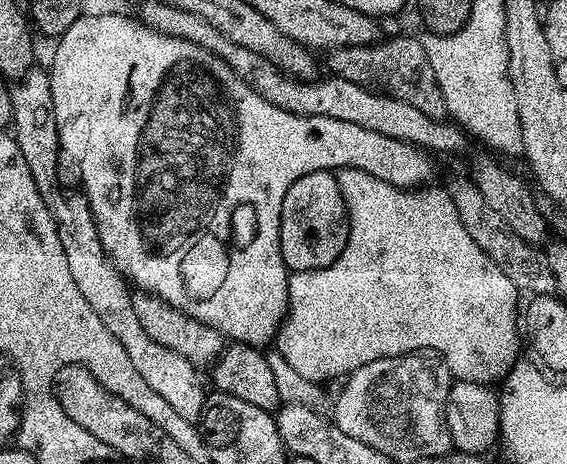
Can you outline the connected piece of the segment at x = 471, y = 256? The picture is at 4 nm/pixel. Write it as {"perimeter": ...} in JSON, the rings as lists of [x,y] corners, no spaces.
{"perimeter":[[[350,166],[335,171],[335,176],[338,180],[338,188],[342,188],[342,200],[348,209],[346,248],[342,248],[342,256],[338,256],[338,260],[334,260],[334,264],[330,264],[326,268],[293,270],[289,273],[288,315],[284,317],[280,332],[274,339],[275,349],[279,350],[280,355],[286,360],[286,364],[292,365],[294,372],[306,376],[306,380],[328,384],[331,378],[347,379],[348,375],[353,374],[358,368],[362,368],[362,364],[370,364],[374,360],[382,360],[399,354],[435,352],[448,367],[448,373],[452,375],[453,379],[462,382],[499,383],[512,371],[512,366],[521,357],[522,322],[518,317],[518,311],[522,306],[522,294],[516,289],[510,276],[506,276],[506,272],[502,272],[502,268],[498,268],[498,264],[494,264],[494,260],[490,260],[490,256],[486,256],[486,252],[482,252],[482,248],[478,248],[478,244],[474,244],[470,232],[466,232],[466,228],[454,208],[451,193],[447,189],[432,190],[433,188],[399,190],[396,186],[388,184],[386,180],[380,180],[378,176],[370,176],[370,172]]]}

